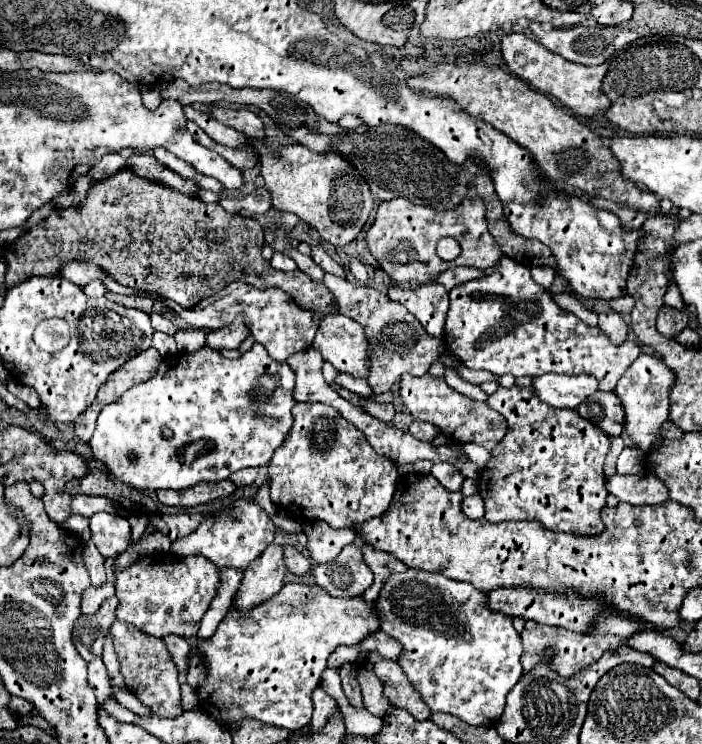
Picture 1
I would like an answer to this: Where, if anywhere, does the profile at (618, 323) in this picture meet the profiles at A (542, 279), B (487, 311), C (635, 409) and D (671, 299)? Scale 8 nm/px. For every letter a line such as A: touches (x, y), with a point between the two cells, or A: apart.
A: apart
B: touches (609, 339)
C: apart
D: apart

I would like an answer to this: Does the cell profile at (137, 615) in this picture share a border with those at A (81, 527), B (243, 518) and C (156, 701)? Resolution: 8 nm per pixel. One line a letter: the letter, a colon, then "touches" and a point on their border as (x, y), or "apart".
A: apart
B: touches (196, 554)
C: touches (139, 630)

